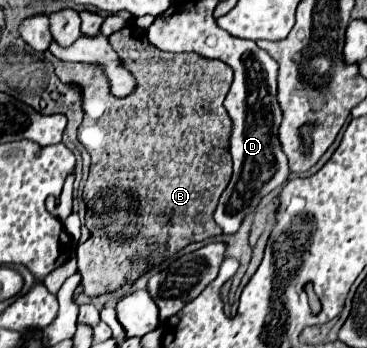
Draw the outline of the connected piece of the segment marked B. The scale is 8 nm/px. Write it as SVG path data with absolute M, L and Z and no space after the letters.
M127 25L123 31L117 31L109 37L111 47L125 59L125 67L131 71L131 75L137 81L137 89L133 95L125 97L125 99L117 99L109 93L109 83L105 83L105 75L101 75L101 71L97 71L97 67L85 67L83 63L65 63L65 61L57 61L49 51L45 53L45 57L53 63L55 67L55 75L61 79L61 83L65 85L73 85L81 91L81 105L83 105L83 123L79 127L79 141L83 143L83 147L89 151L91 155L91 173L83 191L83 199L87 205L87 215L85 215L85 225L91 231L89 241L81 243L77 247L77 263L79 263L79 273L83 275L81 285L83 291L89 297L107 293L107 291L115 291L119 289L123 283L133 283L139 275L143 275L147 269L151 269L153 265L159 265L163 259L167 259L169 255L177 253L179 249L183 249L185 245L193 243L193 241L205 241L211 237L219 237L223 231L221 227L215 223L213 219L213 211L217 207L217 201L221 197L221 193L225 191L229 179L231 179L231 163L229 163L229 131L231 131L231 123L229 123L229 115L223 107L225 95L231 87L233 81L233 71L229 65L221 63L219 59L201 59L199 55L193 53L165 53L165 51L157 51L147 39L145 39L145 31L141 31L135 25Z

